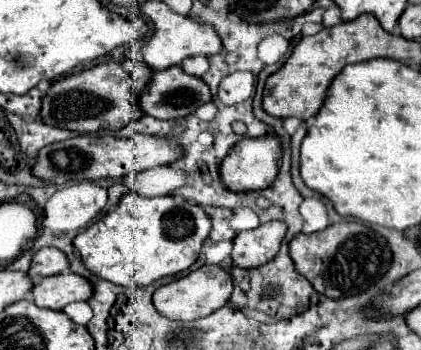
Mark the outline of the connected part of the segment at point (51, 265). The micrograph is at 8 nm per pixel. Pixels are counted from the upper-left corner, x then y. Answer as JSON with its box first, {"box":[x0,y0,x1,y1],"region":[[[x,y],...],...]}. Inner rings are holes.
{"box":[28,247,70,277],"region":[[[42,247],[40,251],[34,253],[32,267],[28,273],[32,277],[50,277],[64,273],[68,269],[70,269],[70,261],[64,251],[60,251],[58,247]]]}

